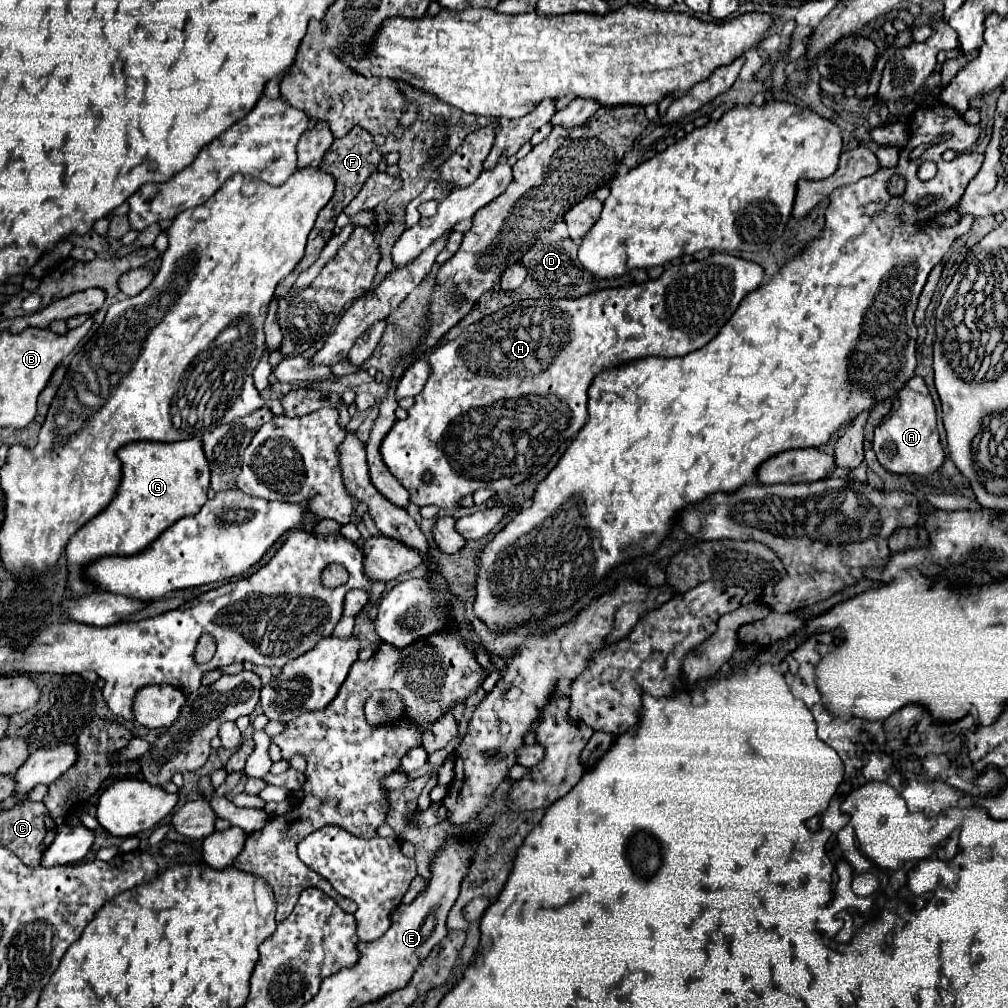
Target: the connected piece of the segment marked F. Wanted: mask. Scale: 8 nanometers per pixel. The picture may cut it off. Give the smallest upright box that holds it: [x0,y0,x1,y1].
[296,127,382,273]

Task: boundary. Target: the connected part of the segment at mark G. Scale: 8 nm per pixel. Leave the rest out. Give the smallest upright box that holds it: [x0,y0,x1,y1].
[68,439,210,597]

